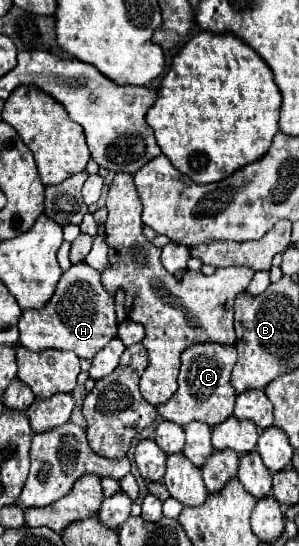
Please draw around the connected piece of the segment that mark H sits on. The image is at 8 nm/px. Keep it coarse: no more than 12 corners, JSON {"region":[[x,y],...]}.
{"region":[[85,261],[63,271],[19,343],[93,359],[117,335],[115,295]]}

